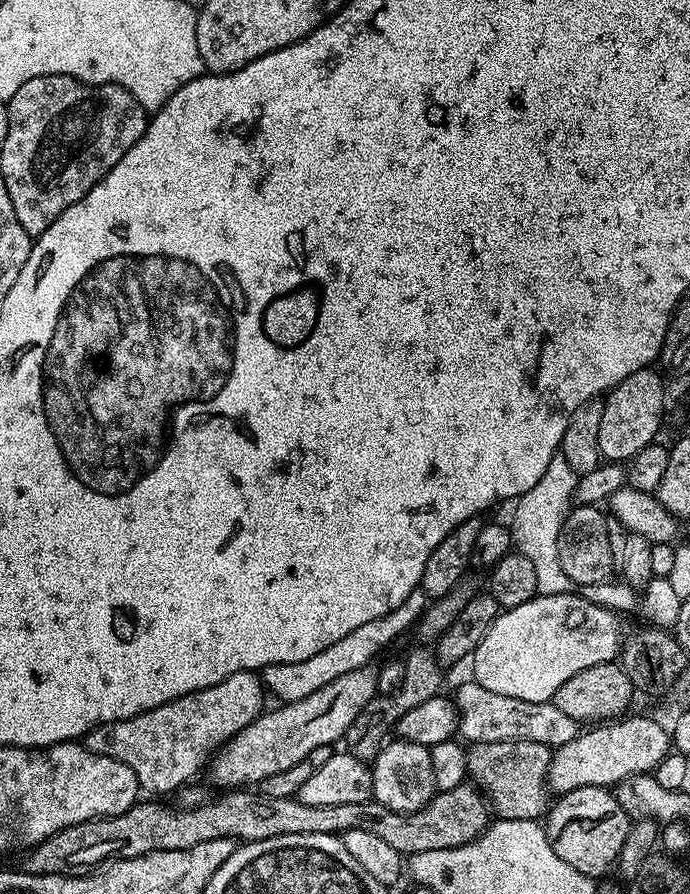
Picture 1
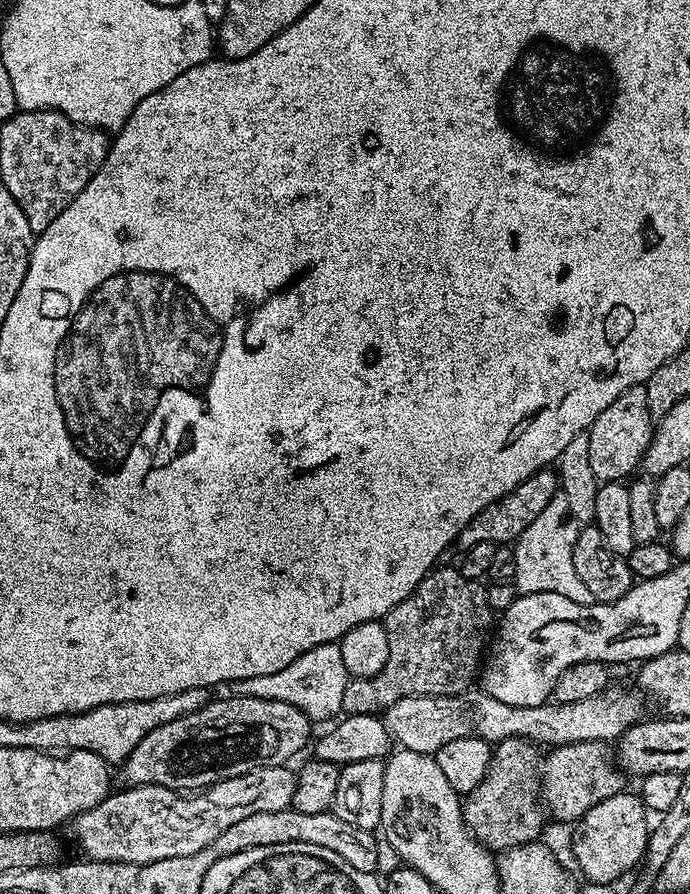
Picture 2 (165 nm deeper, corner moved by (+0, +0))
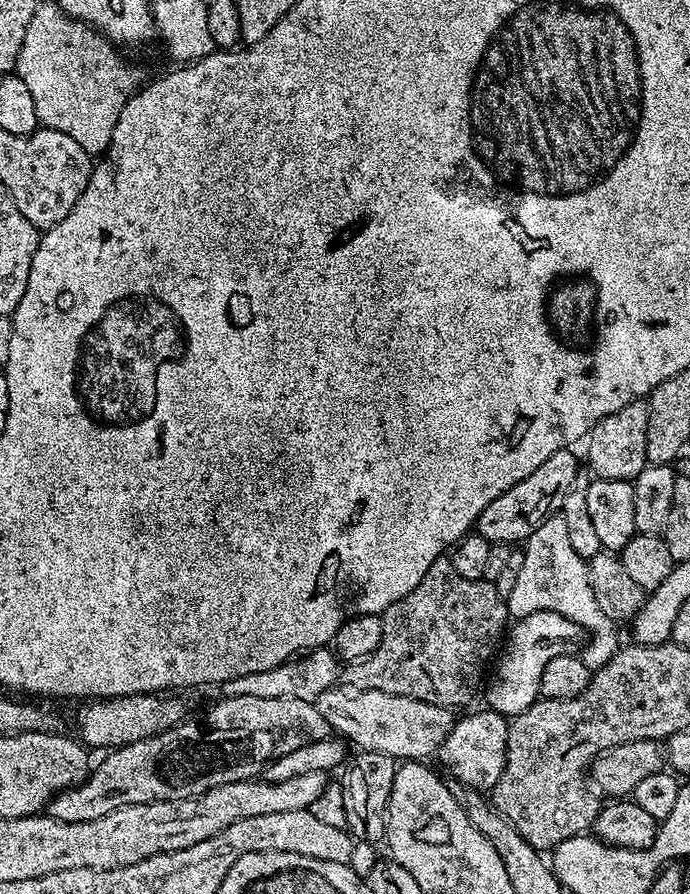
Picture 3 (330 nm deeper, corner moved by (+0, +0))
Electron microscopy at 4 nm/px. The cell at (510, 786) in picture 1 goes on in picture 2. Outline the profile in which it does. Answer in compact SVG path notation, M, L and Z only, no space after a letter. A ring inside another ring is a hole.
M595 740L557 744L545 760L543 757L542 767L538 772L538 796L543 807L552 811L554 819L575 822L598 802L625 791L625 777L614 766L612 769L603 748L605 747Z

